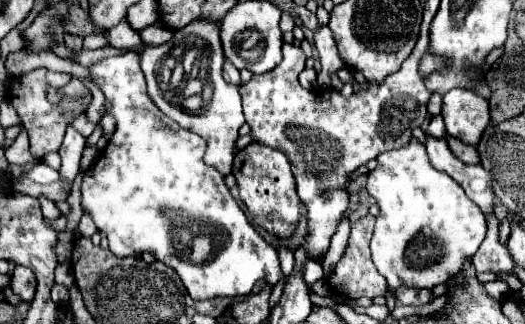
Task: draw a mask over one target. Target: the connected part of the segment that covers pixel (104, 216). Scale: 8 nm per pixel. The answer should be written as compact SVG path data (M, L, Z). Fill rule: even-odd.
M136 53L108 57L88 67L88 71L94 75L94 83L104 91L106 101L110 103L108 109L116 119L116 131L100 153L100 157L96 159L96 163L82 175L82 211L88 213L94 219L96 229L106 235L110 251L116 257L152 253L158 261L172 267L180 275L188 295L198 301L214 297L246 297L250 295L254 283L260 279L266 279L268 285L276 285L284 277L280 269L278 251L268 245L248 223L244 211L238 207L236 199L224 185L224 175L220 175L216 169L208 167L202 161L206 141L202 141L202 137L198 137L196 133L182 129L176 121L170 121L170 117L166 117L150 101L146 93L144 73L140 69L140 57ZM194 221L200 221L208 227L216 227L218 235L222 235L224 241L220 243L220 249L212 253L212 259L206 265L192 265L180 259L172 245L178 227L186 227Z

